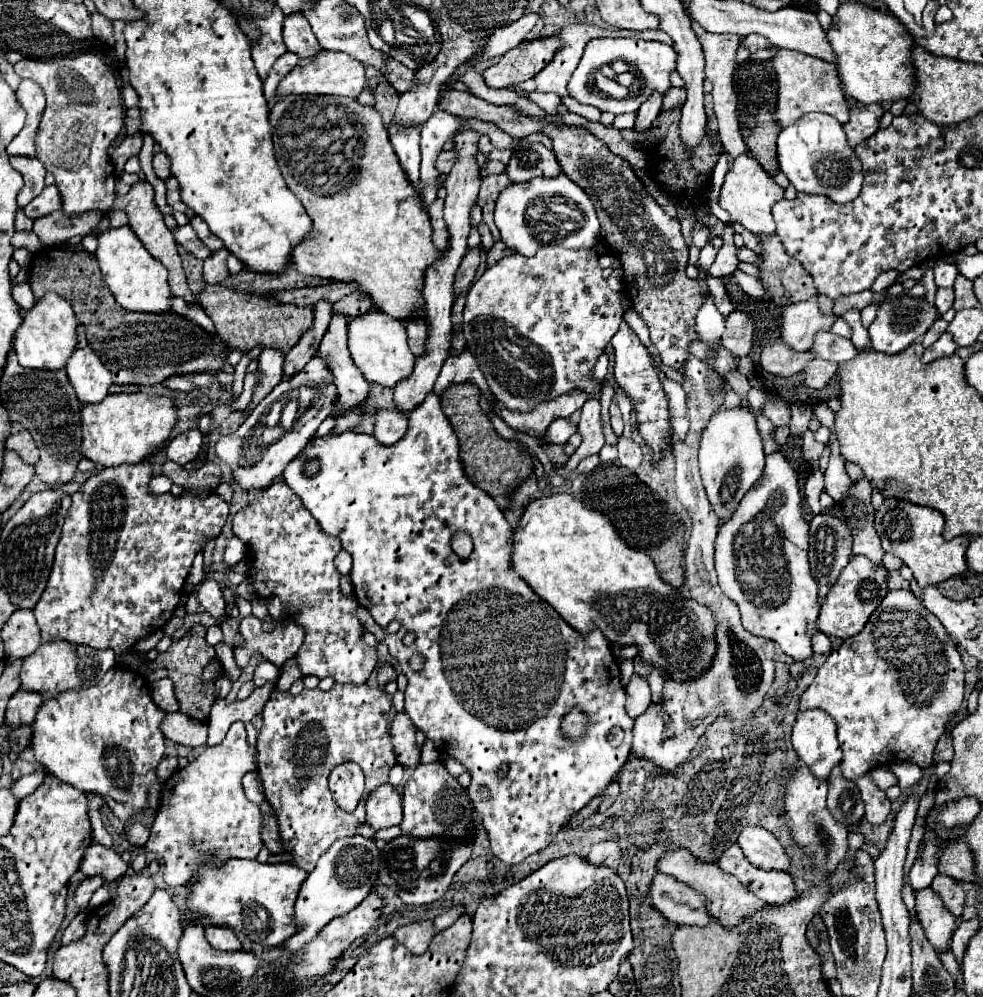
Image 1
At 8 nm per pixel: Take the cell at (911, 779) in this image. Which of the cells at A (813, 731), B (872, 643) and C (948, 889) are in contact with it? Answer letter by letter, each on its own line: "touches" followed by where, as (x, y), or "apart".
A: apart
B: touches (906, 761)
C: apart

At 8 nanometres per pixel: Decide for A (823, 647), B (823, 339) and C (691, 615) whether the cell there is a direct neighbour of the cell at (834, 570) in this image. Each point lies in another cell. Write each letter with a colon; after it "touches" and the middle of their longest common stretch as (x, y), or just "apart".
A: apart
B: apart
C: apart

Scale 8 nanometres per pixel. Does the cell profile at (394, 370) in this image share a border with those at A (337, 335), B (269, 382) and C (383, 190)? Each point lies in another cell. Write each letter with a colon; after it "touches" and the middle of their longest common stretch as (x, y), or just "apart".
A: touches (352, 359)
B: apart
C: touches (388, 314)

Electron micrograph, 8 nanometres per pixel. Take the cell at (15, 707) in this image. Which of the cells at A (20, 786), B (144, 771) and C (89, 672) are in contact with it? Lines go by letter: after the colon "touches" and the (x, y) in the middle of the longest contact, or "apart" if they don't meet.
A: apart
B: touches (36, 711)
C: touches (33, 691)

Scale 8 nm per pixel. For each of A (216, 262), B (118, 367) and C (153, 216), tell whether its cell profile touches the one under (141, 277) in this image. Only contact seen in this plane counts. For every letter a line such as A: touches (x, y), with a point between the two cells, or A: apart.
A: apart
B: touches (111, 292)
C: touches (153, 257)

